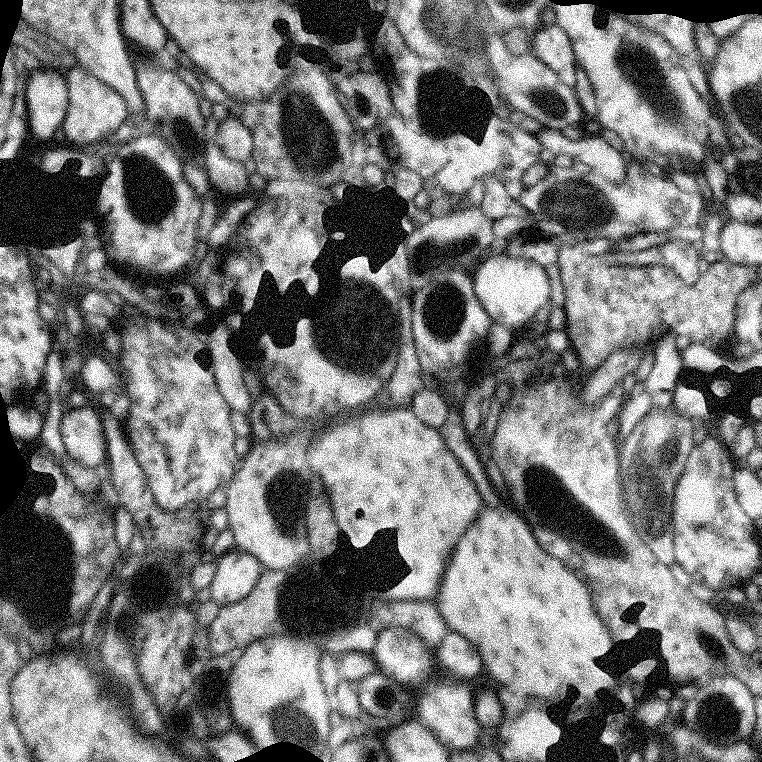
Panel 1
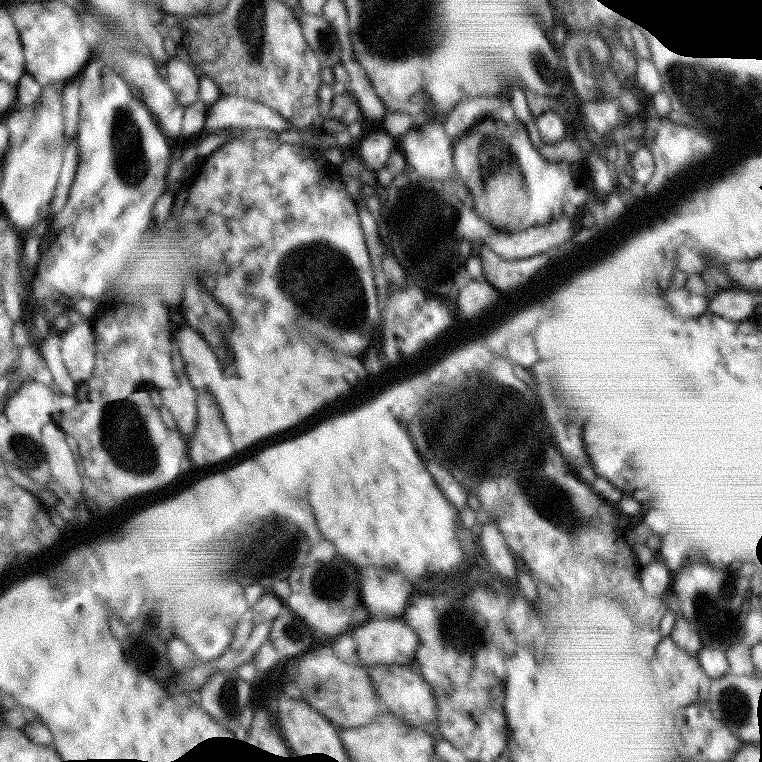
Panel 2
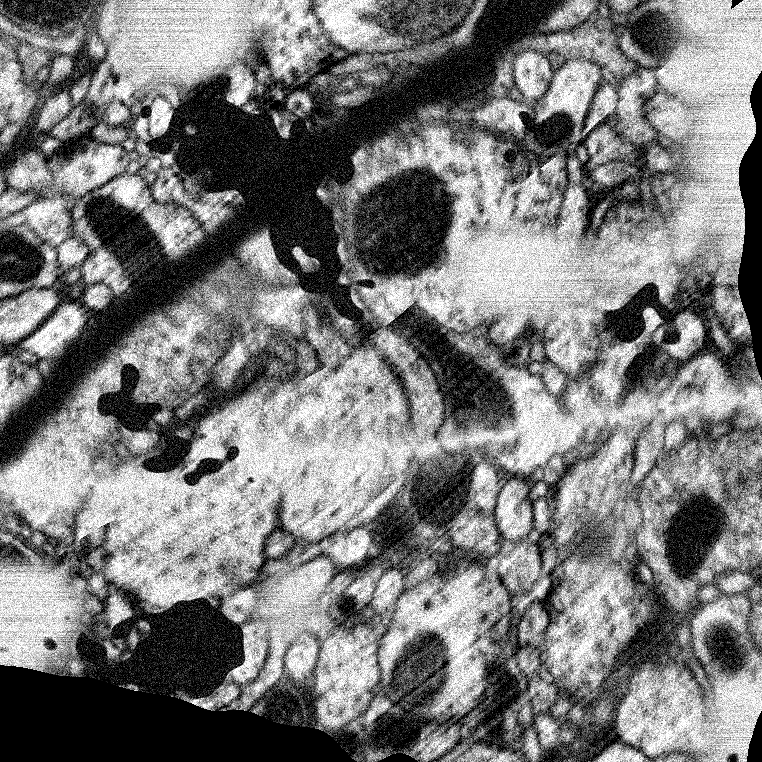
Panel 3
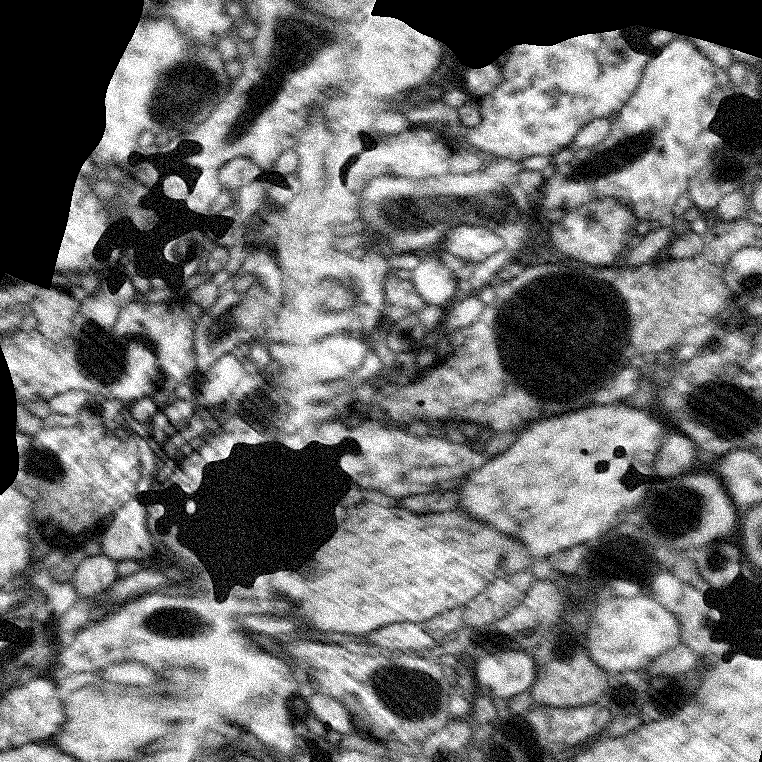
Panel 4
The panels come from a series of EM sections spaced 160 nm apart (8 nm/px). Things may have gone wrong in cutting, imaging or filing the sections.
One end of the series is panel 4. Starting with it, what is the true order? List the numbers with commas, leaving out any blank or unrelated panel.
4, 2, 1, 3

